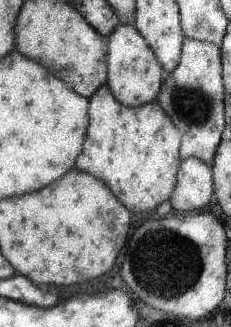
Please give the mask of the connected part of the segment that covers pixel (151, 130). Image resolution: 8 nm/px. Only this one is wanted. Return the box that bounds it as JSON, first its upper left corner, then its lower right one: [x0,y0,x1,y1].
[77,84,183,217]

